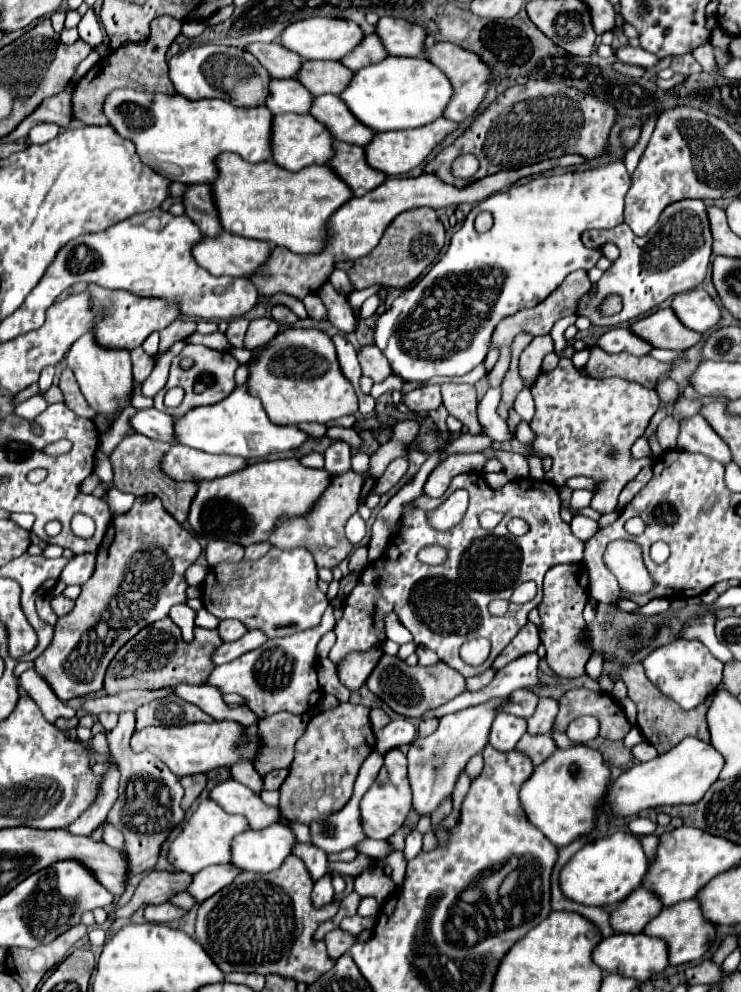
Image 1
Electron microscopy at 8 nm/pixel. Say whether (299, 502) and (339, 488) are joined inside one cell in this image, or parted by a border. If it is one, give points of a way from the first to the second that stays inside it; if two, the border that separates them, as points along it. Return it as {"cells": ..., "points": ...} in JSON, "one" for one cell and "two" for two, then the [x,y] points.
{"cells":"two","points":[[282,524],[296,517],[309,516],[313,512],[314,507],[317,506],[318,501],[321,500],[326,489],[330,488],[333,476]]}

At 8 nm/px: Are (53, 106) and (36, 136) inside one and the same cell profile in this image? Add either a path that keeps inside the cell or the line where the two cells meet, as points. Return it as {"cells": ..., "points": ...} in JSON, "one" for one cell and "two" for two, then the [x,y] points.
{"cells":"two","points":[[29,136],[29,132],[36,125],[41,123],[54,123],[56,125],[59,125],[62,129]]}

